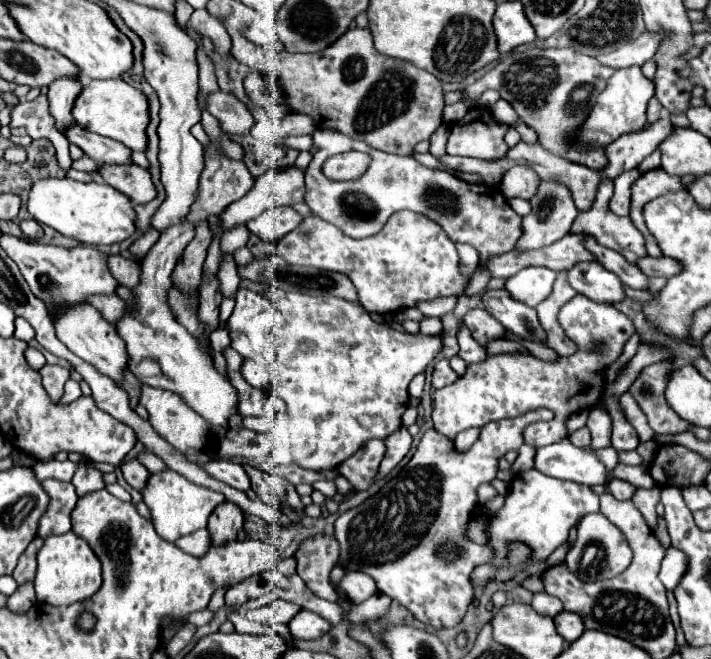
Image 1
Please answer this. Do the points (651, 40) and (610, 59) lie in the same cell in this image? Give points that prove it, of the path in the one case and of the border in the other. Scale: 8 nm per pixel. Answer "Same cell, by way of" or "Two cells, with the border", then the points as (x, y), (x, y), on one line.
Same cell, by way of (632, 53)

